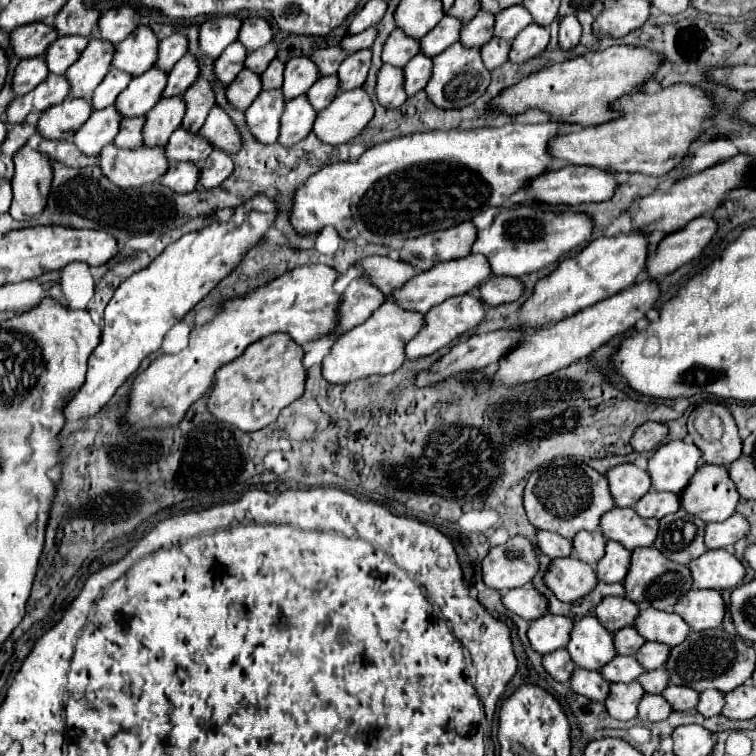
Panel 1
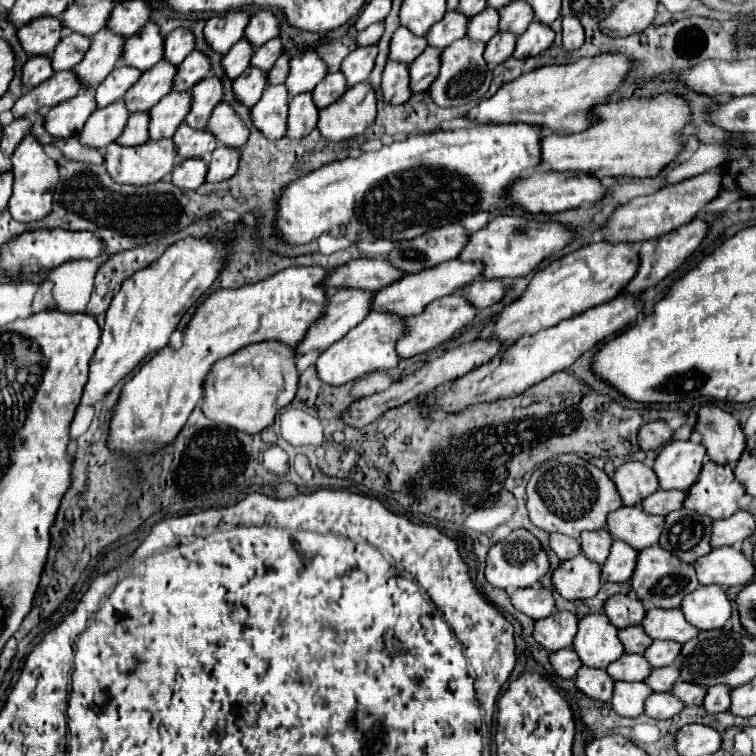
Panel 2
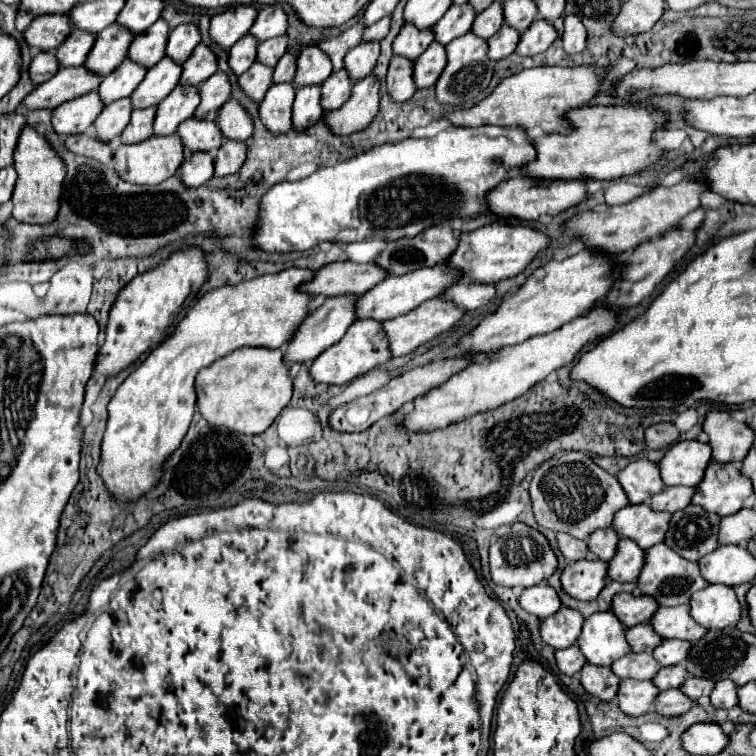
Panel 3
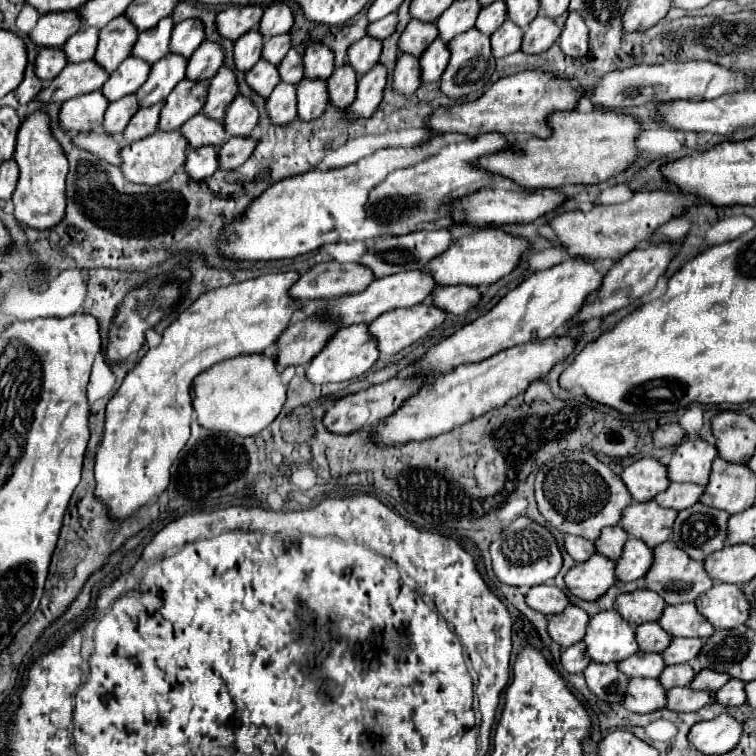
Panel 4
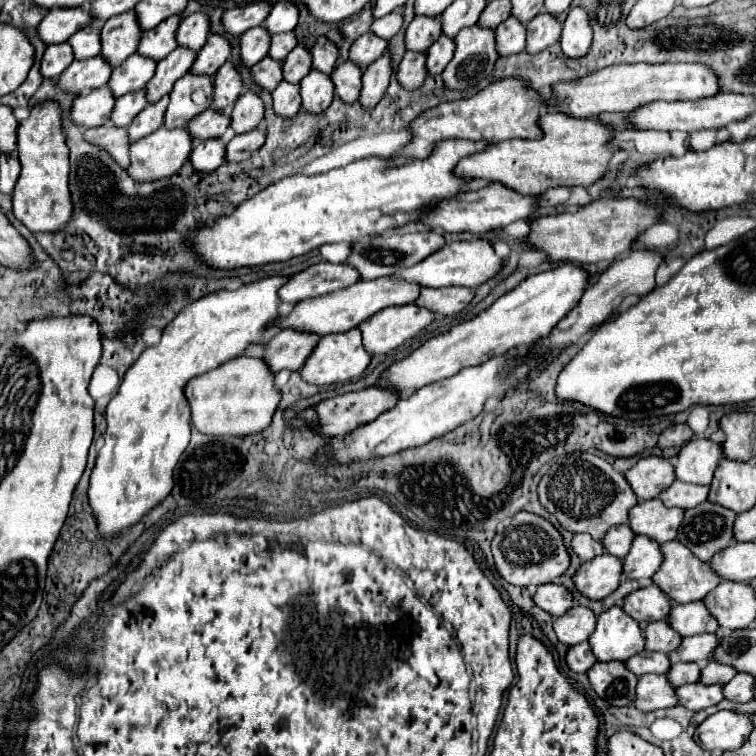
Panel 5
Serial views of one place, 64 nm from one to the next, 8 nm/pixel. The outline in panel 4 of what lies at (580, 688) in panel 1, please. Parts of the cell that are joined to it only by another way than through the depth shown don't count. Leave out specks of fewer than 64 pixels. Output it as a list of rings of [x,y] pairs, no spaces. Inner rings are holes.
[[[590,662],[584,670],[586,686],[604,702],[620,702],[628,688],[628,676],[624,676],[616,664]]]

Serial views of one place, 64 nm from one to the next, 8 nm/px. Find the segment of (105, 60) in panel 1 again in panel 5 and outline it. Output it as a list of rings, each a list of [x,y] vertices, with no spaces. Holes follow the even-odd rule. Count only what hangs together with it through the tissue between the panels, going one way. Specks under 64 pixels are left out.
[[[124,12],[120,16],[112,16],[102,26],[102,50],[100,56],[112,66],[120,66],[130,54],[136,52],[136,44],[140,42],[142,30],[136,24],[134,12]]]

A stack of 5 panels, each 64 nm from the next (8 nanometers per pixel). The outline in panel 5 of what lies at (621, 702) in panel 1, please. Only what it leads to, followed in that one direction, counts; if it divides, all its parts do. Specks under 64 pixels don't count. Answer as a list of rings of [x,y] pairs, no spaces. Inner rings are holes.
[[[640,676],[636,684],[636,698],[632,702],[634,708],[642,712],[652,712],[658,708],[668,708],[676,704],[674,688],[668,684],[666,676]]]

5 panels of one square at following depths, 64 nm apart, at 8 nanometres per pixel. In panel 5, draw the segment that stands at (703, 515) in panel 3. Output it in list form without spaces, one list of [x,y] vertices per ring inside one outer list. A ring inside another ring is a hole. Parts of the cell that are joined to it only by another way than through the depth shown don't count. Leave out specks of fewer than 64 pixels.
[[[704,502],[696,508],[684,512],[684,520],[678,528],[678,542],[682,542],[694,556],[702,562],[708,562],[714,552],[728,548],[732,540],[734,512],[720,508],[718,504]]]

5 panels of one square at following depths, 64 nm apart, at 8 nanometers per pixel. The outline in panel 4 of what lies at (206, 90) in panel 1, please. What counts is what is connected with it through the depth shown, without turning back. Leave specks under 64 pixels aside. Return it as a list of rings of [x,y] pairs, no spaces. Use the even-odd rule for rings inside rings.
[[[222,66],[208,84],[206,104],[200,112],[212,120],[222,120],[224,112],[226,112],[228,104],[234,100],[236,92],[238,92],[238,86],[236,86],[234,72],[226,66]]]

